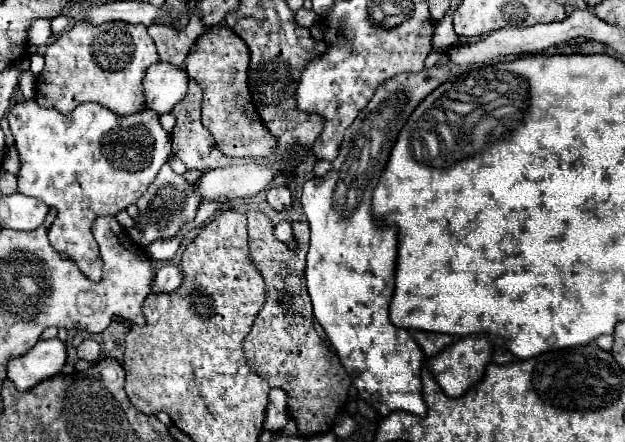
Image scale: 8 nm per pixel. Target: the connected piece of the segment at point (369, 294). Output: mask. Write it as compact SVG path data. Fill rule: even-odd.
M431 66L423 68L423 72L403 72L385 80L369 100L369 104L359 112L353 124L347 128L343 146L339 156L331 162L331 170L323 178L311 178L303 186L301 206L307 214L307 222L311 226L311 248L307 252L307 288L313 302L315 320L327 332L331 346L335 348L341 364L351 376L359 396L373 406L381 416L387 416L395 410L403 410L409 414L425 416L427 406L421 396L421 364L423 350L411 338L409 330L397 328L389 320L389 302L393 296L393 270L397 258L397 228L395 226L377 226L371 194L379 184L379 178L385 170L389 154L395 146L395 140L409 120L411 112L421 104L421 100L441 86L449 78L449 66ZM361 154L373 154L373 166L359 166Z

